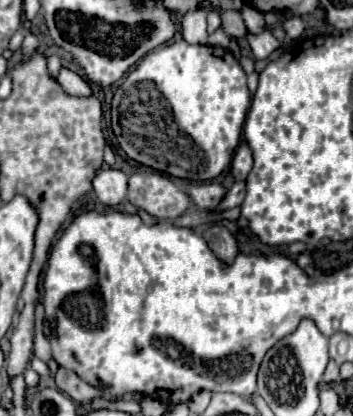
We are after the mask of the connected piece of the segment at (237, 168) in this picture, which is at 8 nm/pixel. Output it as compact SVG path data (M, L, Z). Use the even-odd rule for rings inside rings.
M242 142L232 158L232 176L234 180L244 180L248 176L248 172L252 170L252 158L250 158L250 148L246 146L246 142Z

